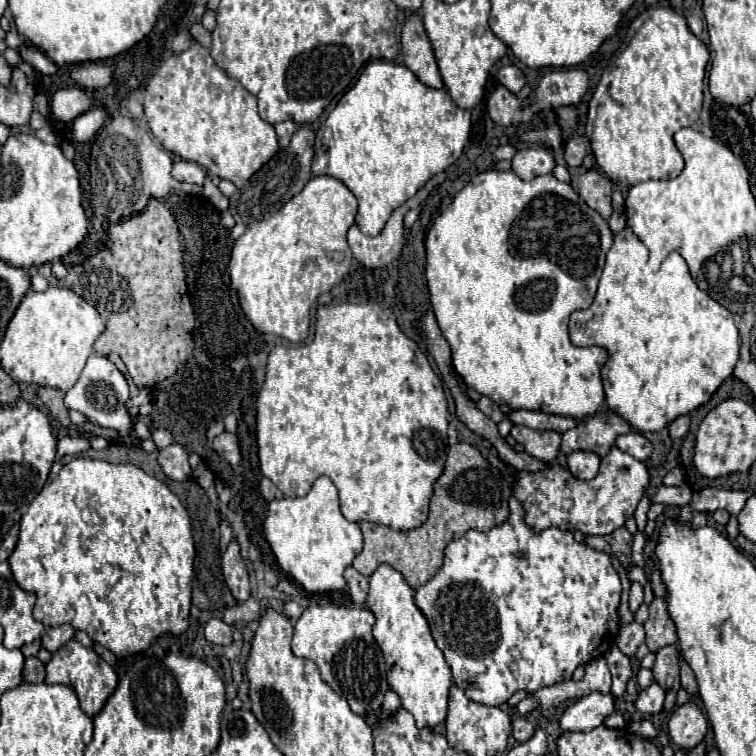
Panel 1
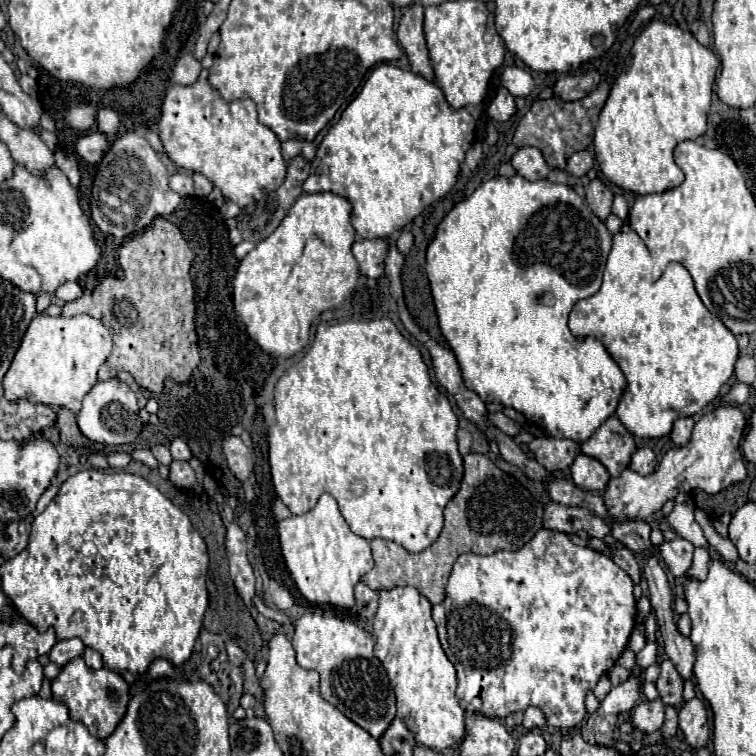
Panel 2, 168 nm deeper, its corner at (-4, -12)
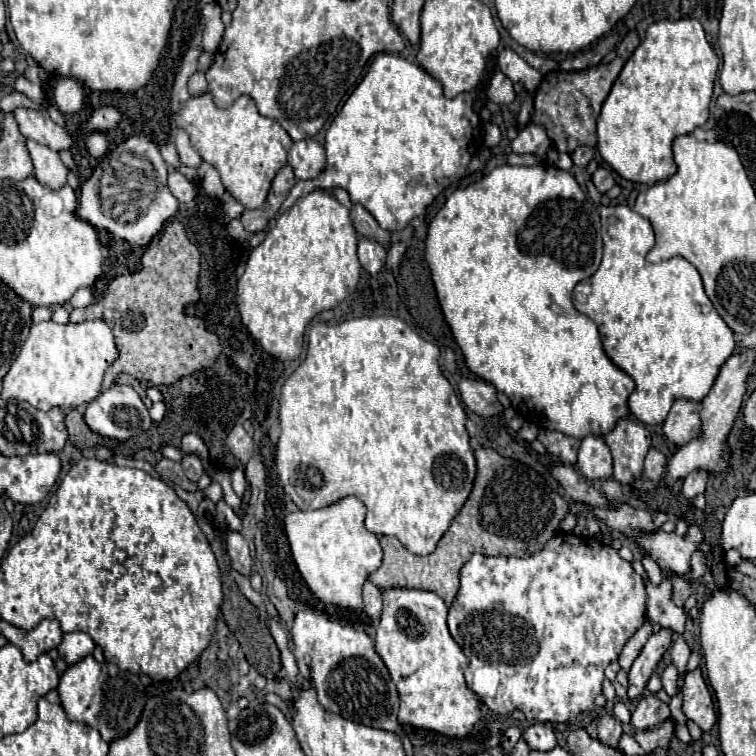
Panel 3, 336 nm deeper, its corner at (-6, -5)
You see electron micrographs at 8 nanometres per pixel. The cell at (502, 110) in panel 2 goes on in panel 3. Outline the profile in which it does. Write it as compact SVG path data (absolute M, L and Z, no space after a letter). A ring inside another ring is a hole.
M496 73L488 85L488 91L486 91L488 99L498 103L498 105L508 105L514 101L514 89L512 89L512 81L504 75L504 73Z

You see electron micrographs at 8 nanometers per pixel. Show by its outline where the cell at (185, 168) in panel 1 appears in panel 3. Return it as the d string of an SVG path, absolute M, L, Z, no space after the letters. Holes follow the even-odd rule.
M170 171L168 175L168 189L178 197L178 201L190 201L194 199L196 191L194 191L194 185L192 181L188 181L180 171Z

